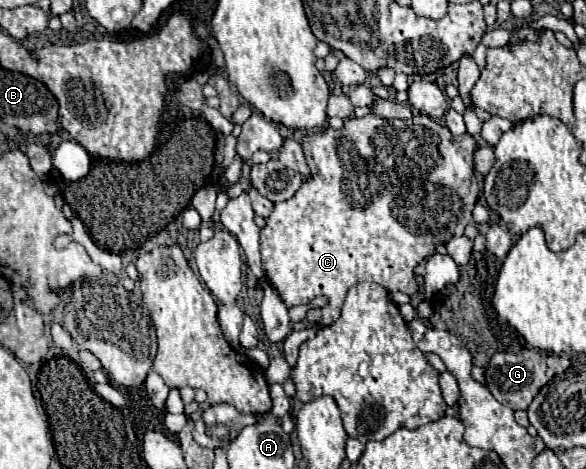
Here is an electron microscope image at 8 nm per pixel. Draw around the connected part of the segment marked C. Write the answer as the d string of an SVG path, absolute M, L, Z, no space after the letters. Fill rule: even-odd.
M368 114L364 118L346 118L344 128L334 130L334 128L326 128L326 130L316 130L316 132L308 132L302 138L302 150L306 156L306 162L312 170L312 180L304 180L302 186L296 190L296 194L286 200L286 202L276 202L272 214L266 218L266 226L260 230L260 252L262 252L262 264L266 270L266 278L270 280L270 284L278 290L278 294L282 296L286 306L296 306L296 304L306 304L310 302L314 296L324 294L330 302L326 308L322 310L310 310L306 320L320 324L320 326L330 326L334 320L338 320L340 316L340 306L342 300L348 292L350 286L354 286L356 282L378 282L382 286L388 288L388 292L404 292L404 294L414 294L418 290L418 284L414 280L414 268L430 256L430 252L434 254L436 244L450 240L450 236L462 234L466 224L472 220L472 208L478 200L480 188L478 188L478 180L474 174L474 152L478 148L478 142L466 132L462 136L454 136L450 134L450 130L440 124L438 120L430 120L430 116L426 114L414 114L410 120L386 120L380 118L376 114ZM358 156L366 162L362 166L358 166Z

